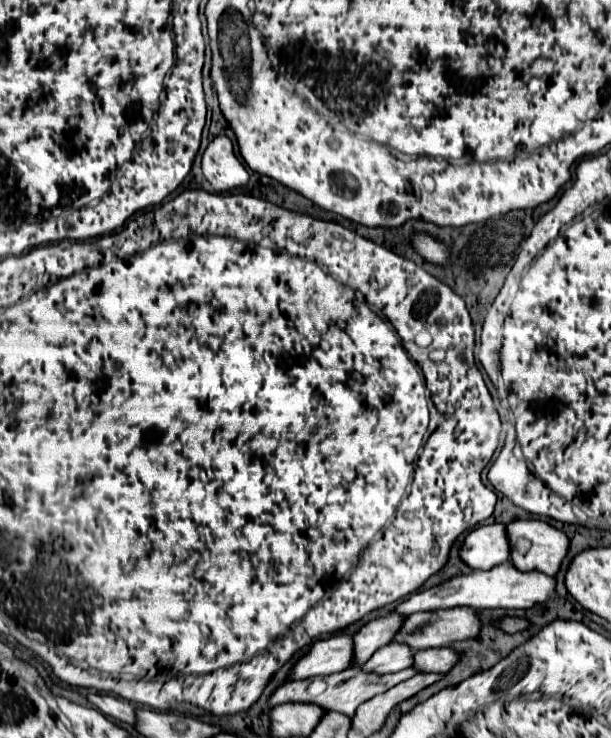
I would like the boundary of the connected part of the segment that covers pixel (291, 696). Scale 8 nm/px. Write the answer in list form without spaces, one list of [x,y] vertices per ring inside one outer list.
[[[353,668],[353,670],[343,670],[343,672],[337,672],[337,674],[329,674],[329,676],[313,676],[313,678],[305,678],[305,680],[295,680],[295,682],[279,686],[269,696],[267,708],[273,708],[273,706],[285,704],[285,702],[301,702],[301,704],[317,704],[325,712],[341,712],[345,716],[353,716],[353,712],[357,710],[359,704],[363,704],[365,700],[393,688],[401,680],[407,680],[415,674],[417,672],[413,672],[413,668],[395,672],[395,674],[381,674],[381,676],[379,674],[365,674],[359,668]]]

